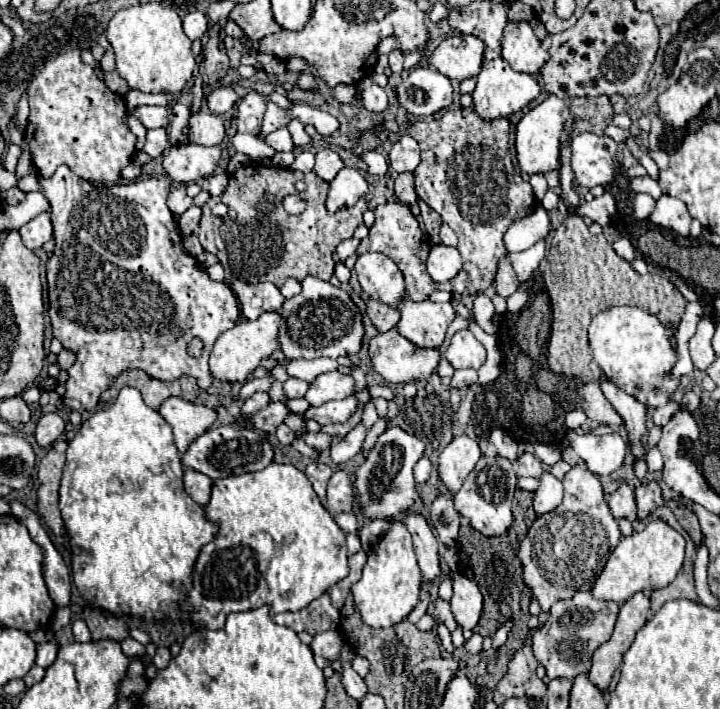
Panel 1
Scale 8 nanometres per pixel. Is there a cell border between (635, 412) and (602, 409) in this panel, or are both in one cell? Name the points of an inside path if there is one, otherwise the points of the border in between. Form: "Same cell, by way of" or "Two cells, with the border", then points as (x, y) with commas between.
Two cells, with the border (600, 383), (604, 396), (622, 417), (623, 428)

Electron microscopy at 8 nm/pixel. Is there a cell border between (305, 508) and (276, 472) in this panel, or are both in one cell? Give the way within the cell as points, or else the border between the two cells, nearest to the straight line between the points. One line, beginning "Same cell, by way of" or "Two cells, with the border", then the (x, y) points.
Same cell, by way of (283, 492)

